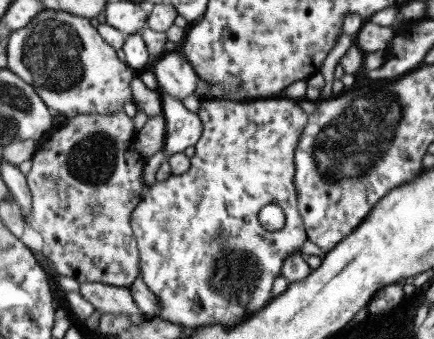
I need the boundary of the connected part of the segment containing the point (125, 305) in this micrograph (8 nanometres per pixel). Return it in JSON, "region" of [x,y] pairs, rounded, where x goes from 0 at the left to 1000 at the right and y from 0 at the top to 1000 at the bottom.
{"region":[[[182,835],[182,864],[233,926],[290,926],[302,938],[346,944],[327,929],[304,885],[297,850],[263,847],[235,835]]]}

